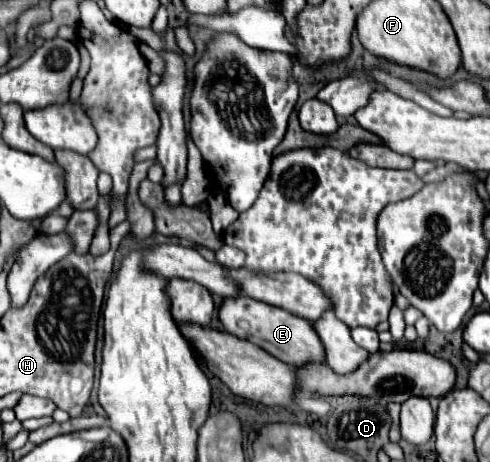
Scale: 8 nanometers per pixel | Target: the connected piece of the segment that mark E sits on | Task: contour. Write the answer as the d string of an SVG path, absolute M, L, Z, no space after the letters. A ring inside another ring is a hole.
M225 297L219 307L219 321L225 331L237 335L239 339L253 341L257 347L265 349L273 357L285 361L287 365L301 367L309 361L323 361L325 351L321 345L321 339L317 337L313 325L307 319L301 319L285 309L255 301L251 297Z

